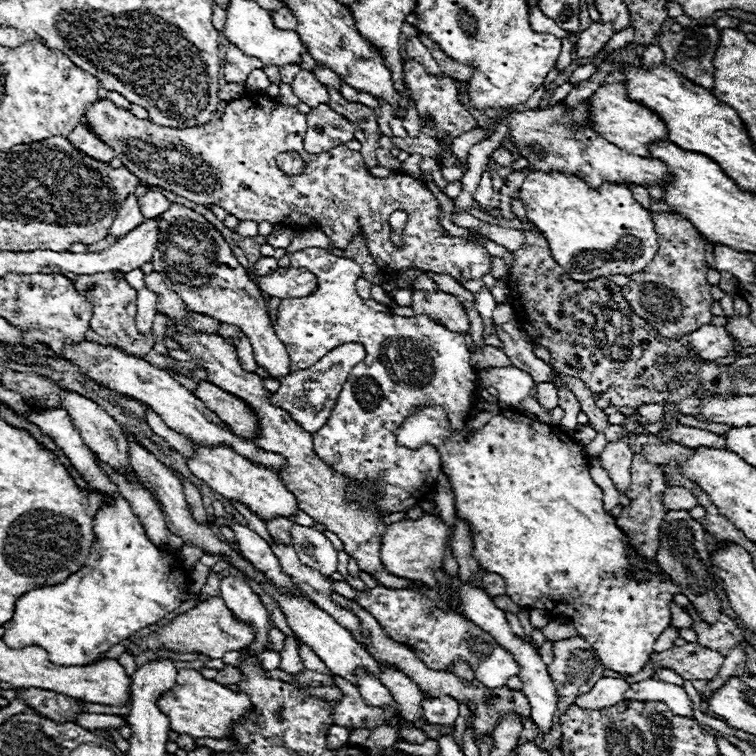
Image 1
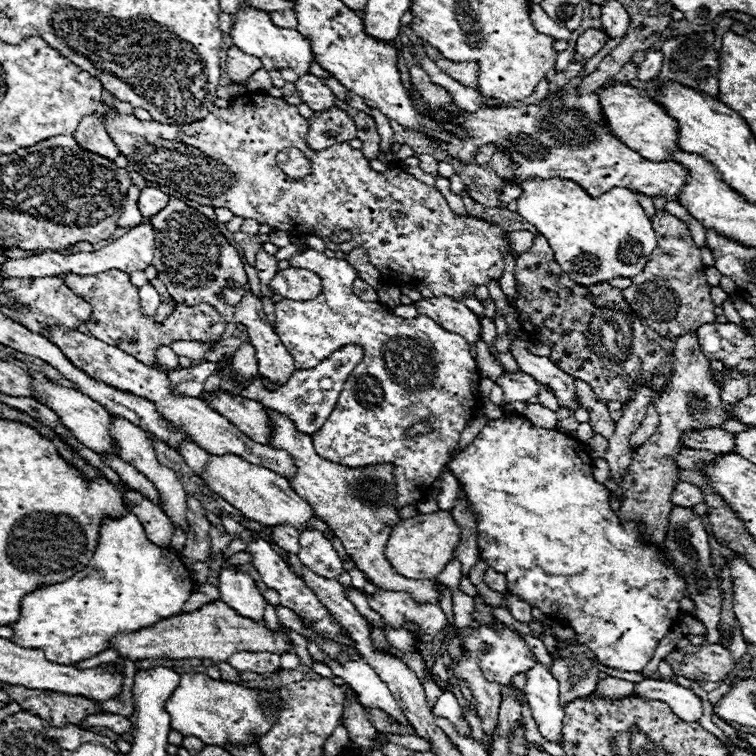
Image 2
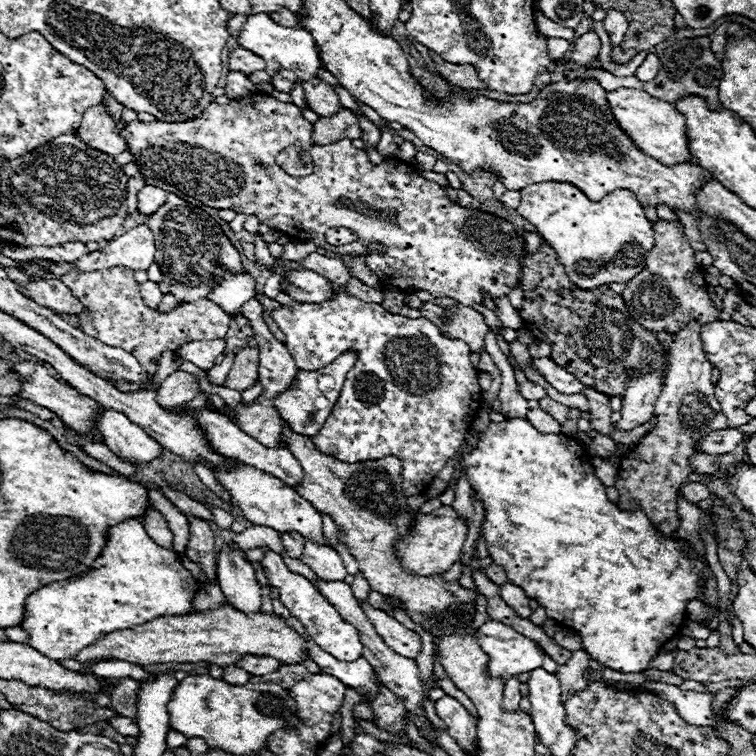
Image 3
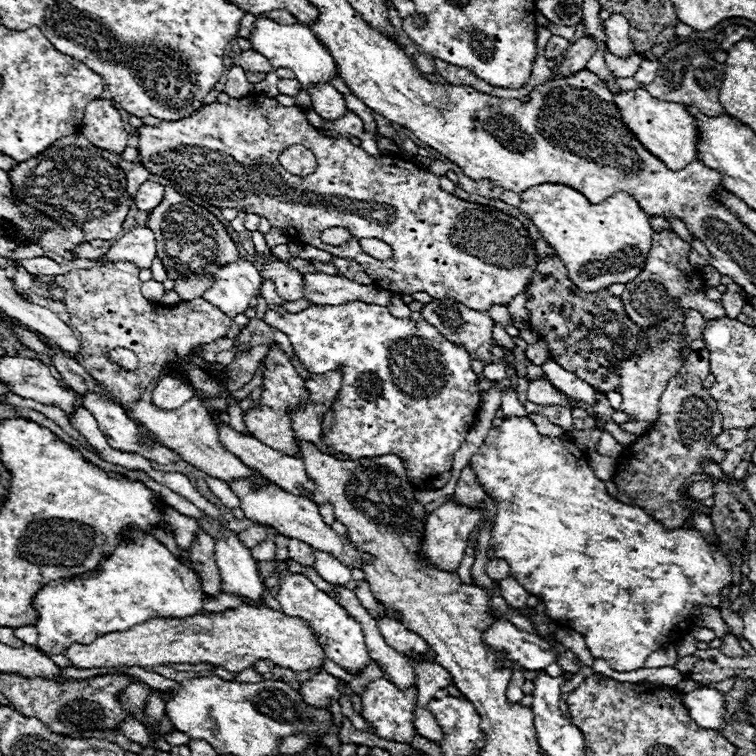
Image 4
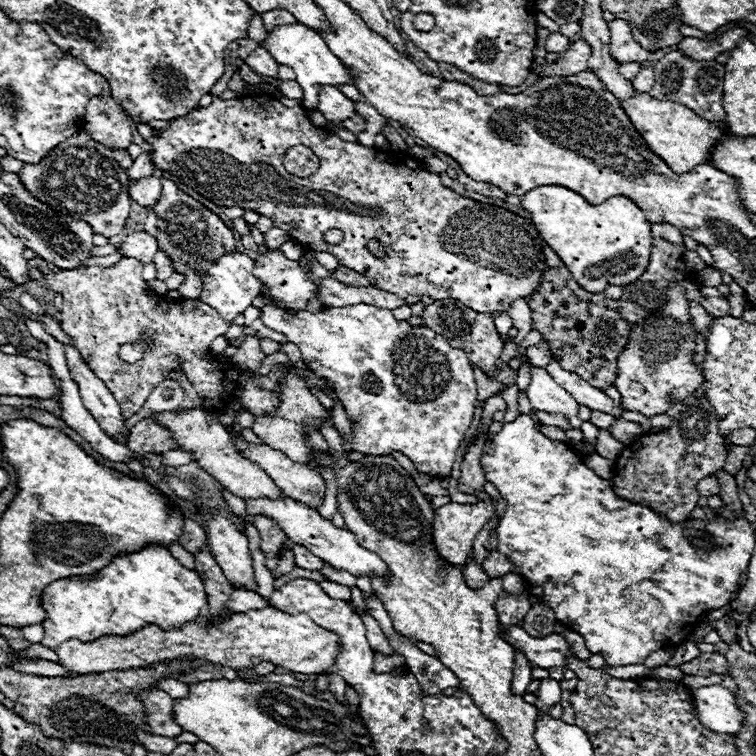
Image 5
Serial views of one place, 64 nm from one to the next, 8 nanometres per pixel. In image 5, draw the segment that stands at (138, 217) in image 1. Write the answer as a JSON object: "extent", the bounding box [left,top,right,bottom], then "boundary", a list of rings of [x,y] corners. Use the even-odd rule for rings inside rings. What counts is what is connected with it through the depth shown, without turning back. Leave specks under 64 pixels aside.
{"extent":[126,152,154,180],"boundary":[[[142,152],[138,158],[134,158],[134,164],[132,168],[126,170],[126,174],[130,176],[130,180],[138,180],[138,178],[144,178],[144,176],[152,176],[154,172],[154,164],[150,160],[150,152]]]}

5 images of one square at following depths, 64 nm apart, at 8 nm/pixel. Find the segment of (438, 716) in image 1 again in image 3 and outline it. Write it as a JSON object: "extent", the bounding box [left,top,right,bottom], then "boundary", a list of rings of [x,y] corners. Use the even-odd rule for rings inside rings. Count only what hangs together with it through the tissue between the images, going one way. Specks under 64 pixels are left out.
{"extent":[434,698,478,750],"boundary":[[[440,698],[434,704],[436,714],[450,724],[450,736],[460,744],[462,750],[466,750],[472,744],[478,744],[476,736],[476,720],[468,714],[468,710],[456,700],[456,698]]]}

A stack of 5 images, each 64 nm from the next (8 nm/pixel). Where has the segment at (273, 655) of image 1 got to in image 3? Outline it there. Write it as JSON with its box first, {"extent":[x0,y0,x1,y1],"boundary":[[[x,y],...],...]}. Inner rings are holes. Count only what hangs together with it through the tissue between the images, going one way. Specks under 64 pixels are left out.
{"extent":[240,656,280,676],"boundary":[[[244,656],[244,660],[240,662],[240,668],[248,670],[254,676],[264,676],[274,672],[280,666],[278,660],[274,658],[266,658],[266,656]]]}

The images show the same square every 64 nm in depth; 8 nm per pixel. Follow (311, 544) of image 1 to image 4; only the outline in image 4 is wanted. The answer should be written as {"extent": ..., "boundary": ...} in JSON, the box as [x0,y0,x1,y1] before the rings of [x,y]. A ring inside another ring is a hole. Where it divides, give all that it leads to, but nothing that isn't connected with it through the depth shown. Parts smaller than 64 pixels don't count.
{"extent":[314,550,352,586],"boundary":[[[314,550],[314,556],[316,556],[316,566],[314,570],[330,584],[340,584],[340,586],[346,586],[350,580],[352,580],[352,574],[350,570],[340,564],[338,560],[334,560],[332,556],[324,554],[324,552],[316,552]]]}

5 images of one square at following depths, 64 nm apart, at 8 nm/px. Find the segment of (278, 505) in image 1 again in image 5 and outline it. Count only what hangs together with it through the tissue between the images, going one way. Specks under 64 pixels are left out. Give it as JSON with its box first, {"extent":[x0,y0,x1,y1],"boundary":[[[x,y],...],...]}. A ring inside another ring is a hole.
{"extent":[246,498,388,576],"boundary":[[[260,498],[260,500],[246,500],[246,512],[250,516],[254,514],[264,514],[264,516],[270,516],[286,534],[288,538],[294,542],[294,544],[300,544],[308,550],[314,552],[314,556],[318,556],[320,560],[328,562],[330,566],[334,568],[340,568],[340,570],[346,570],[346,572],[352,572],[352,576],[388,576],[388,566],[386,562],[382,562],[374,552],[362,548],[354,534],[348,532],[348,530],[342,530],[342,528],[336,528],[330,520],[322,518],[316,510],[308,508],[306,504],[302,502],[296,502],[292,498],[284,498],[284,500],[268,500],[268,498]]]}

